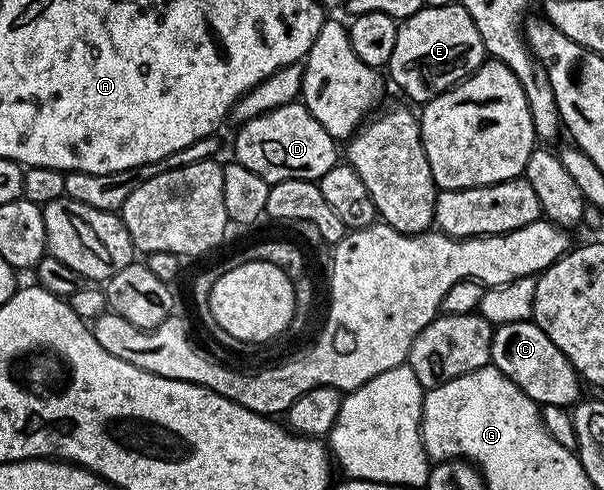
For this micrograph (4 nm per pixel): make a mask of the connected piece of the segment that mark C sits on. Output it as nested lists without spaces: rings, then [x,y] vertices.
[[[535,320],[502,323],[493,329],[491,365],[499,368],[510,380],[514,380],[514,384],[518,384],[518,388],[522,388],[522,392],[526,392],[526,396],[530,396],[530,400],[541,407],[571,408],[581,401],[580,374],[574,364],[566,360],[562,348],[558,348],[558,344],[554,344],[554,340],[550,340],[550,336],[546,336],[546,332],[538,328]]]

